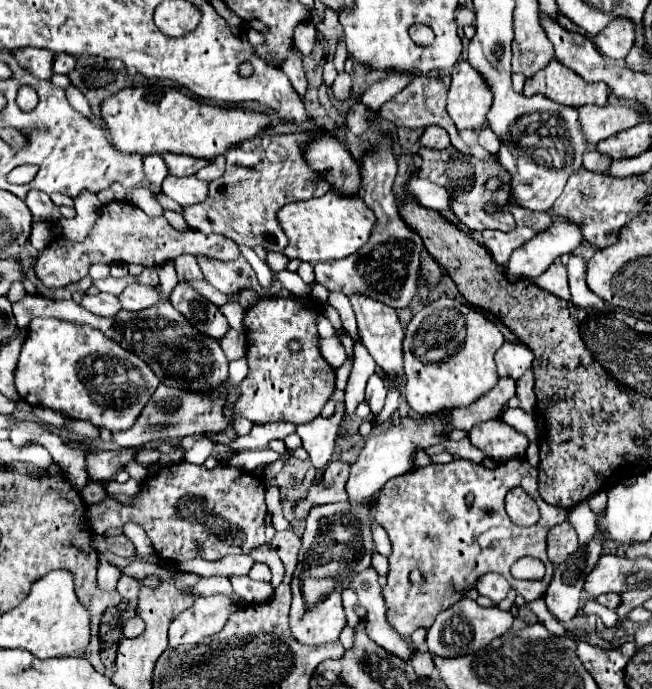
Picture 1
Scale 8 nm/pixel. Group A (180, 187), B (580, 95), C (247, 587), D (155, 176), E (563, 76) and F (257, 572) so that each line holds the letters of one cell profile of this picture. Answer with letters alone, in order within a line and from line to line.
A
B E
C
D
F

